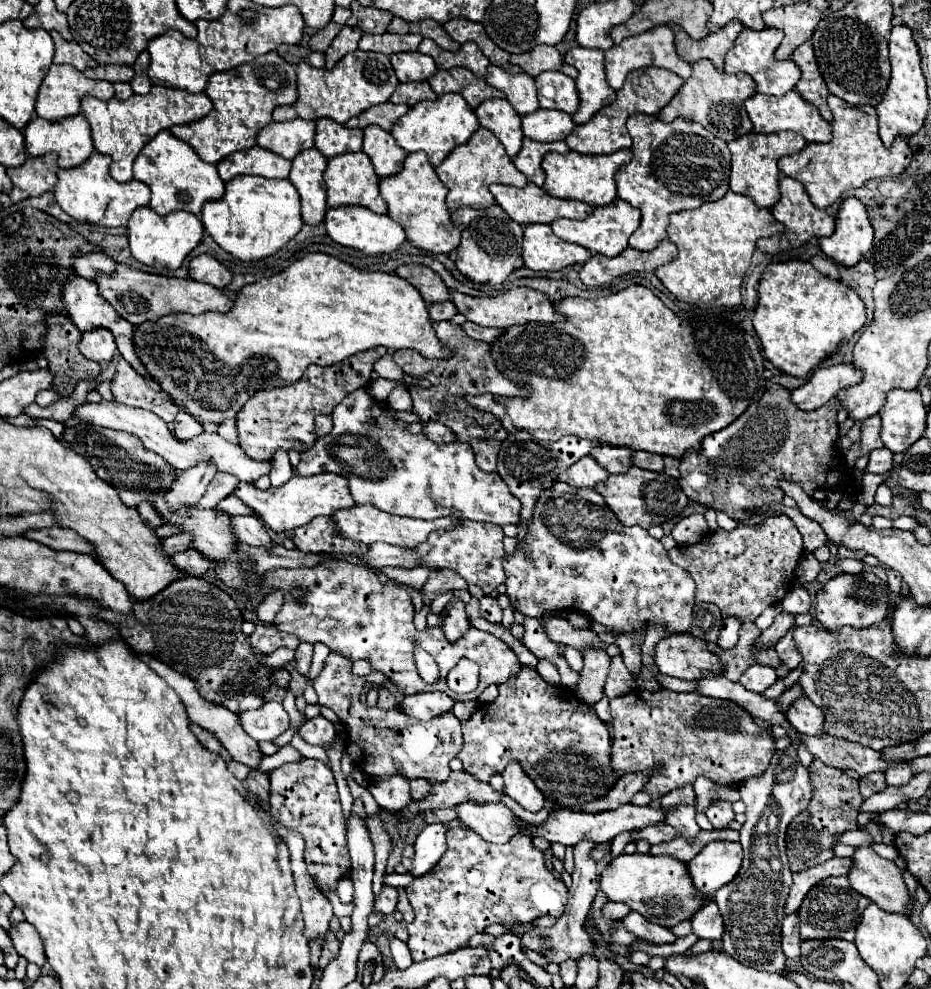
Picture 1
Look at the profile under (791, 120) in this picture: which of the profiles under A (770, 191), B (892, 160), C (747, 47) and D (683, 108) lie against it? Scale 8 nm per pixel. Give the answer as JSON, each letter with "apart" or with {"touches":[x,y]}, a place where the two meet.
{"A":{"touches":[782,131]},"B":{"touches":[824,141]},"C":{"touches":[774,95]},"D":{"touches":[747,112]}}

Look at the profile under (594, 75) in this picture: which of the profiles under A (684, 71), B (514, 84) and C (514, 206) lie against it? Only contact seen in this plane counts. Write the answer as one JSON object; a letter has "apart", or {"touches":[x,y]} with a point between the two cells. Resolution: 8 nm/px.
{"A":{"touches":[605,73]},"B":"apart","C":"apart"}

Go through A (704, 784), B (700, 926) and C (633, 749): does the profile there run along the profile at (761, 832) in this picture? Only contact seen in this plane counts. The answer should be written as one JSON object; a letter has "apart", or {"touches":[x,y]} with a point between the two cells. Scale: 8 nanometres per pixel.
{"A":{"touches":[739,792]},"B":{"touches":[721,916]},"C":{"touches":[759,774]}}

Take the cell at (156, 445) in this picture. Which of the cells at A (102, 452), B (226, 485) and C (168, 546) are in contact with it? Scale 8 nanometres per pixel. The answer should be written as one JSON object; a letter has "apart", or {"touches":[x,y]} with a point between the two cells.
{"A":{"touches":[135,437]},"B":{"touches":[230,474]},"C":"apart"}

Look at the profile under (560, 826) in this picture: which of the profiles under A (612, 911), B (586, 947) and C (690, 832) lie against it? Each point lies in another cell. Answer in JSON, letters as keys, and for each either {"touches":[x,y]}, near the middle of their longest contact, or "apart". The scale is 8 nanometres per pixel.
{"A":"apart","B":{"touches":[588,839]},"C":{"touches":[663,813]}}

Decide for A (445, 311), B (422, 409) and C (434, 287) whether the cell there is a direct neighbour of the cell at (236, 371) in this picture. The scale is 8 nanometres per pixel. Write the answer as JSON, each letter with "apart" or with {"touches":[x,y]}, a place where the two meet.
{"A":{"touches":[428,313]},"B":{"touches":[438,340]},"C":{"touches":[412,286]}}

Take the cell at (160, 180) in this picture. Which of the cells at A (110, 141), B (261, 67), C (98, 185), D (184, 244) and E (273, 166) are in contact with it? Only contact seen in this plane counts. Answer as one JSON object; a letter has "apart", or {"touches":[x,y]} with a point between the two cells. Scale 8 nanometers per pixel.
{"A":{"touches":[142,149]},"B":{"touches":[191,147]},"C":{"touches":[148,188]},"D":{"touches":[173,211]},"E":{"touches":[218,174]}}

